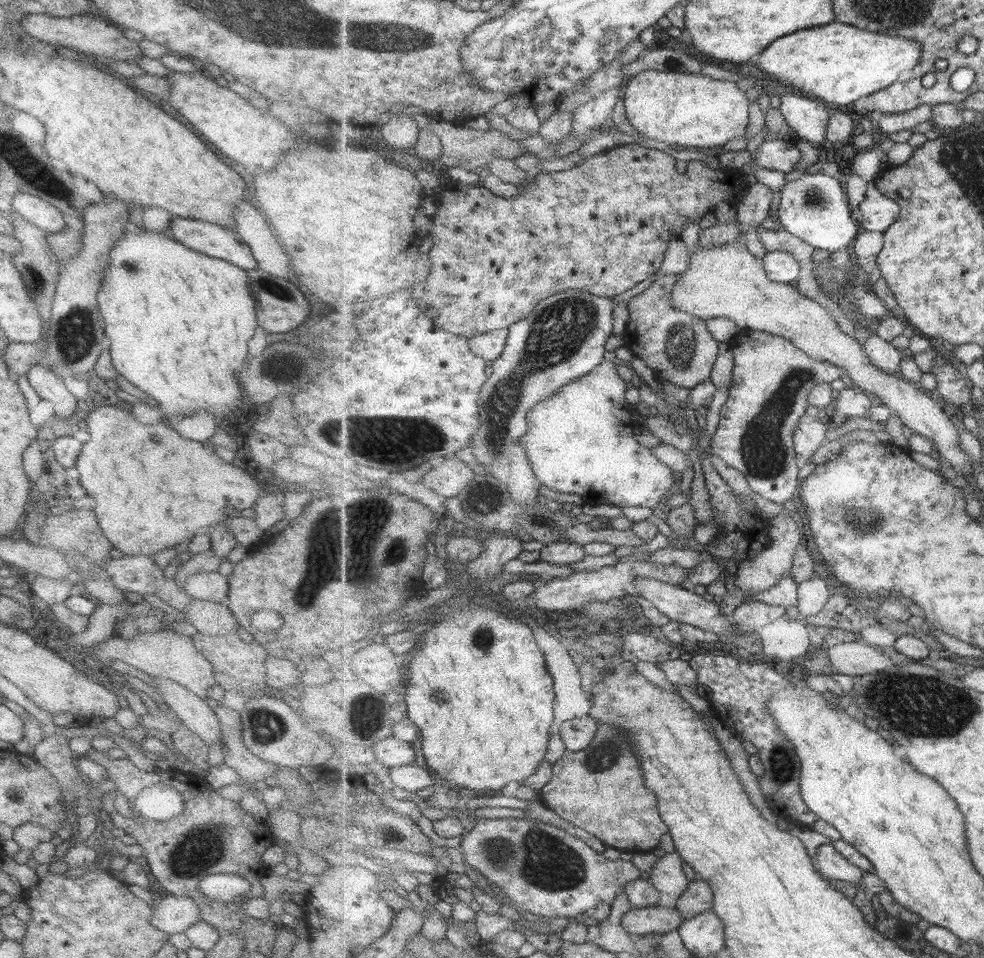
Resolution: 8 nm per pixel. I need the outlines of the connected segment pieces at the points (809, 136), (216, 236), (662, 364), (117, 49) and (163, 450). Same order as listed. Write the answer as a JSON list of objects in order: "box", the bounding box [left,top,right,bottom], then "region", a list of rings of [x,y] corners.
[{"box":[780,94,833,146],"region":[[[786,94],[781,100],[780,113],[798,138],[814,146],[823,145],[833,111],[827,110],[823,102],[803,94]]]},{"box":[169,217,256,271],"region":[[[180,217],[171,219],[169,226],[170,237],[199,254],[226,260],[246,271],[256,268],[250,248],[233,228]]]},{"box":[625,274,719,390],"region":[[[680,274],[665,275],[630,298],[625,346],[633,352],[633,356],[645,361],[653,370],[656,380],[667,380],[690,390],[711,378],[719,354],[719,341],[711,334],[705,320],[675,308],[672,293],[678,280]]]},{"box":[21,13,142,62],"region":[[[29,13],[21,18],[21,28],[25,34],[43,42],[43,46],[64,46],[77,50],[87,56],[104,56],[107,60],[126,60],[136,62],[142,54],[135,41],[123,37],[124,30],[100,13],[81,13],[70,17],[61,17],[56,13]]]},{"box":[74,406,268,560],"region":[[[100,406],[97,410],[89,411],[87,426],[88,441],[82,443],[74,467],[77,469],[77,472],[79,472],[79,482],[81,482],[81,486],[85,488],[86,494],[89,494],[89,496],[95,500],[95,518],[97,518],[97,522],[99,522],[99,528],[103,530],[103,536],[113,544],[113,549],[122,552],[125,557],[145,555],[153,560],[155,553],[159,553],[159,551],[163,549],[173,548],[175,544],[193,538],[199,528],[203,528],[203,526],[211,528],[216,526],[216,524],[220,524],[220,522],[223,522],[226,518],[239,515],[239,511],[244,508],[252,508],[257,498],[262,497],[268,491],[261,488],[258,484],[255,484],[255,479],[244,470],[233,466],[232,463],[227,464],[227,462],[223,462],[223,460],[217,458],[213,452],[205,450],[199,442],[189,442],[189,440],[185,440],[185,438],[179,436],[174,430],[163,426],[163,424],[141,426],[137,420],[131,418],[131,414],[127,414],[127,412],[123,412],[123,410],[119,408]]]}]

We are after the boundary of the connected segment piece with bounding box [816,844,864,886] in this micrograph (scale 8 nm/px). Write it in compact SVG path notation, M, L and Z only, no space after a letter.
M832 844L821 845L816 852L818 870L827 879L839 879L861 886L864 870L851 864Z

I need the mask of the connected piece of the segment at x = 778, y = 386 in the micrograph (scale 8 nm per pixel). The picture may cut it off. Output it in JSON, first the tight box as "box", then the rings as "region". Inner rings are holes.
{"box":[713,329,841,504],"region":[[[741,329],[740,333],[729,342],[730,350],[734,356],[734,375],[732,380],[732,385],[730,386],[730,395],[729,400],[725,403],[725,406],[720,412],[720,423],[716,428],[714,428],[714,441],[713,441],[713,452],[723,461],[726,461],[726,464],[731,468],[735,468],[741,472],[748,481],[750,488],[753,492],[757,493],[761,497],[768,499],[770,501],[783,504],[787,502],[790,498],[793,500],[795,493],[798,494],[799,480],[799,470],[801,470],[801,462],[799,460],[799,454],[795,450],[795,444],[793,444],[793,430],[800,423],[801,418],[803,418],[807,412],[807,406],[809,406],[808,398],[810,397],[811,391],[814,389],[814,386],[820,385],[821,383],[830,383],[833,380],[841,377],[841,367],[835,366],[834,364],[827,363],[825,361],[817,361],[813,358],[810,358],[801,348],[795,346],[793,342],[783,338],[782,336],[775,336],[769,334],[768,332],[761,332],[760,330],[751,330],[751,329]]]}

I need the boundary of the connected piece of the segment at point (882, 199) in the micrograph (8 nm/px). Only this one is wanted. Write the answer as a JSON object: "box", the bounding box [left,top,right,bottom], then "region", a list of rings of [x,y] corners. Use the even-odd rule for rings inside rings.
{"box":[858,182,901,233],"region":[[[873,182],[868,184],[865,199],[858,208],[862,213],[861,229],[871,232],[884,233],[901,213],[895,200],[887,198]]]}

